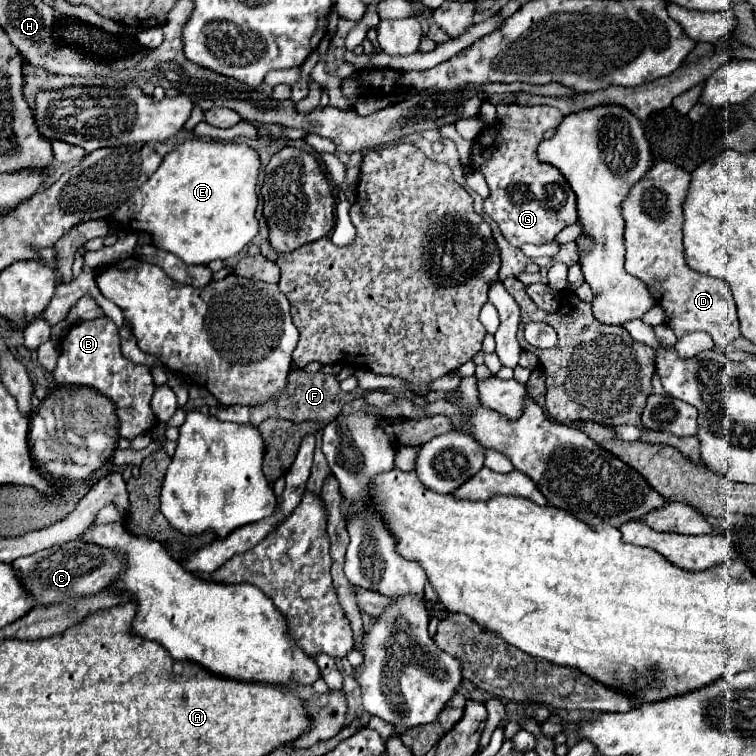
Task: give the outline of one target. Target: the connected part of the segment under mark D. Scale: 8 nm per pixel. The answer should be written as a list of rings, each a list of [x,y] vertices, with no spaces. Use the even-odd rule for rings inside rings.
[[[658,161],[644,179],[630,189],[622,211],[626,221],[626,271],[648,287],[656,305],[664,309],[668,317],[666,325],[676,333],[676,337],[704,331],[714,339],[716,349],[724,349],[740,337],[734,295],[724,281],[690,269],[684,259],[682,203],[690,181],[692,175],[688,171],[674,163]]]

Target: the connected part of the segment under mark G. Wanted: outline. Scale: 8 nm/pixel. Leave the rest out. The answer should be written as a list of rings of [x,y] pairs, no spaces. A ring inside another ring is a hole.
[[[498,105],[498,121],[476,137],[472,149],[472,167],[474,171],[484,173],[490,187],[490,197],[484,201],[484,213],[498,223],[506,241],[514,247],[522,247],[524,243],[548,243],[560,229],[578,221],[576,195],[568,187],[564,175],[560,175],[556,167],[536,159],[536,147],[543,140],[544,133],[556,128],[560,121],[562,113],[550,105]],[[488,137],[492,143],[496,143],[496,149],[494,145],[490,147],[490,159]]]

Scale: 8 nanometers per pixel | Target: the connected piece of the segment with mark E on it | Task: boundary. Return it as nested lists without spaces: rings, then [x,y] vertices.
[[[188,139],[164,155],[156,173],[112,213],[112,219],[150,233],[158,249],[178,255],[188,265],[236,257],[258,233],[258,169],[258,153],[248,145]]]

